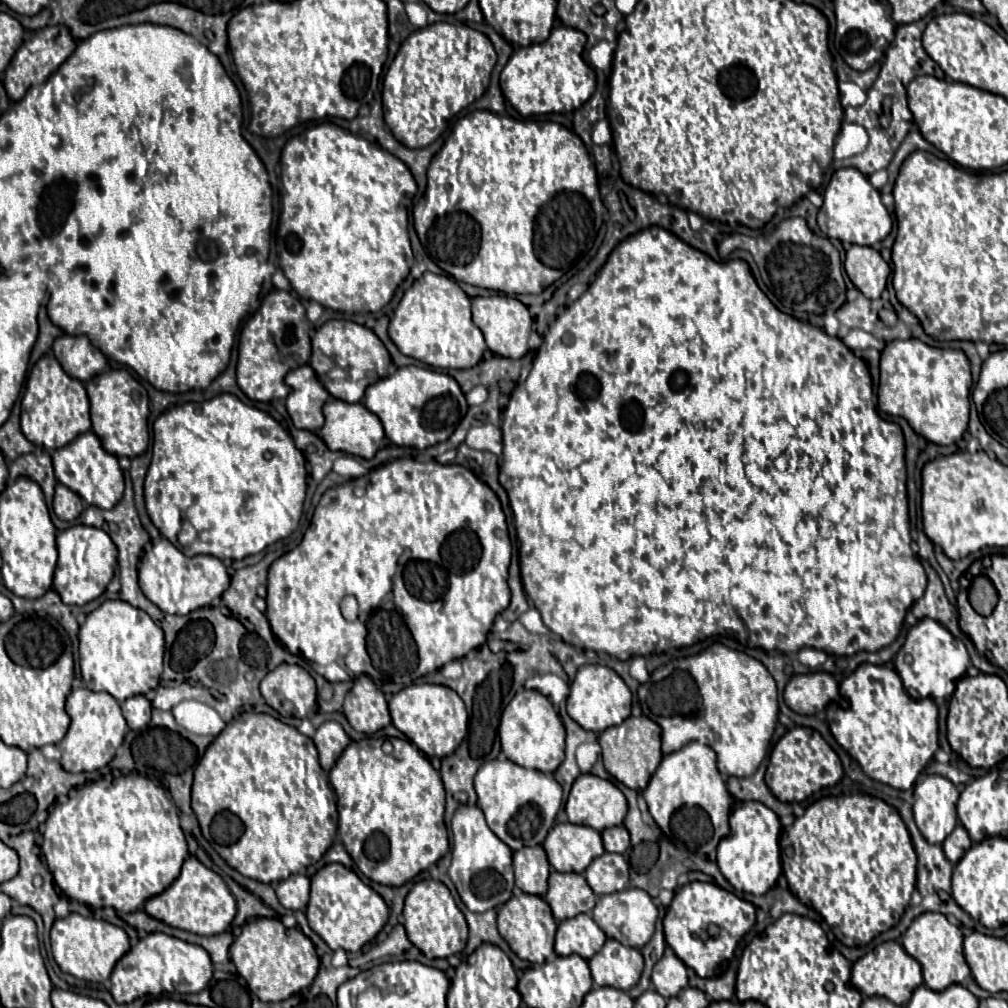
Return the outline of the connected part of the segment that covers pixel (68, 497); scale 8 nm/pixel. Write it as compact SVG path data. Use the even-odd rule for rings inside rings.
M57 484L53 498L53 512L59 520L75 520L83 512L83 502L67 486Z

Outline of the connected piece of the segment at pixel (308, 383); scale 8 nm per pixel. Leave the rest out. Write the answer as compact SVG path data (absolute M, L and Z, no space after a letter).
M301 366L287 374L285 384L289 386L287 412L299 430L319 432L323 426L323 404L329 392L317 380L313 368Z

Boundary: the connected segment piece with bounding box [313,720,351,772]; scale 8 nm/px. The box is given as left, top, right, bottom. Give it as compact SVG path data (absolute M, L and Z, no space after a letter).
M325 722L317 728L313 742L319 750L319 762L323 766L325 772L331 770L331 766L337 762L337 758L341 756L341 752L347 748L347 744L351 742L349 736L345 734L345 730L341 728L339 722Z

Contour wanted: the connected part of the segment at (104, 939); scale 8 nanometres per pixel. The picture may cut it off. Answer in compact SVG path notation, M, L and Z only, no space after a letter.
M69 914L67 918L55 920L55 924L51 928L51 952L53 952L55 962L59 964L59 968L65 974L71 974L71 976L75 976L79 980L87 980L87 982L105 982L109 978L113 966L117 964L117 960L129 952L129 938L127 938L125 930L121 930L105 920L83 918L81 914Z

